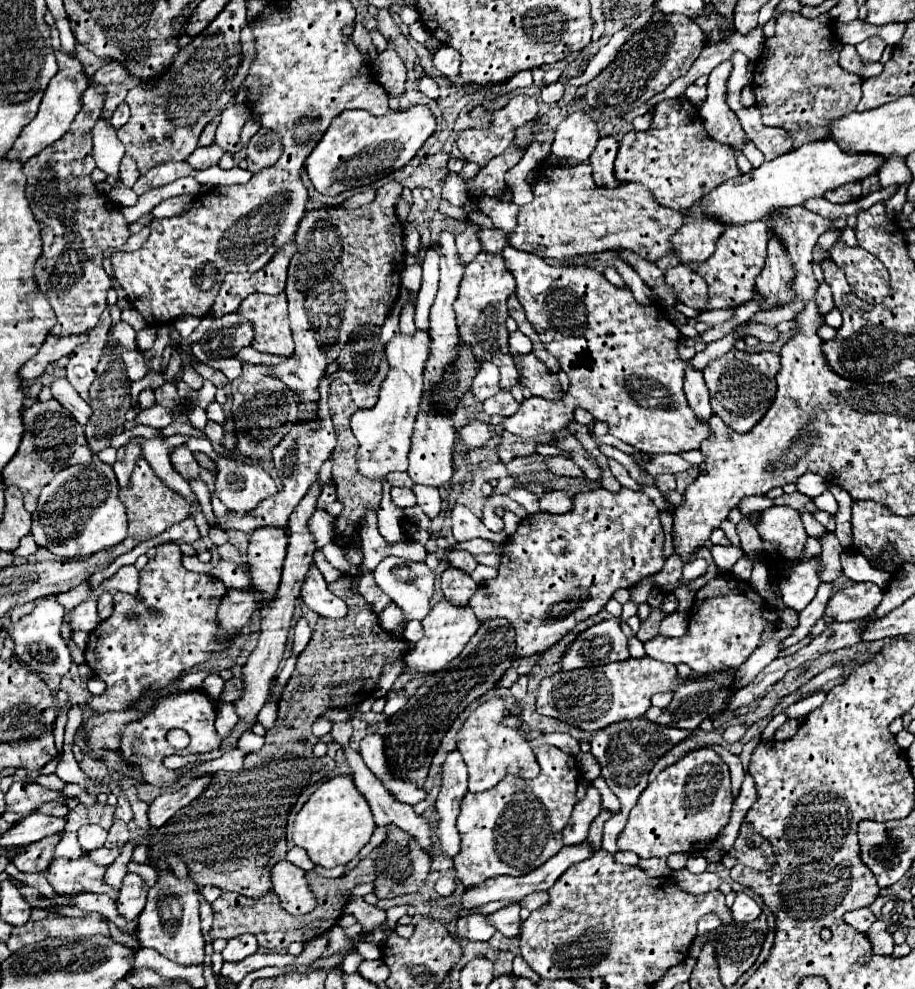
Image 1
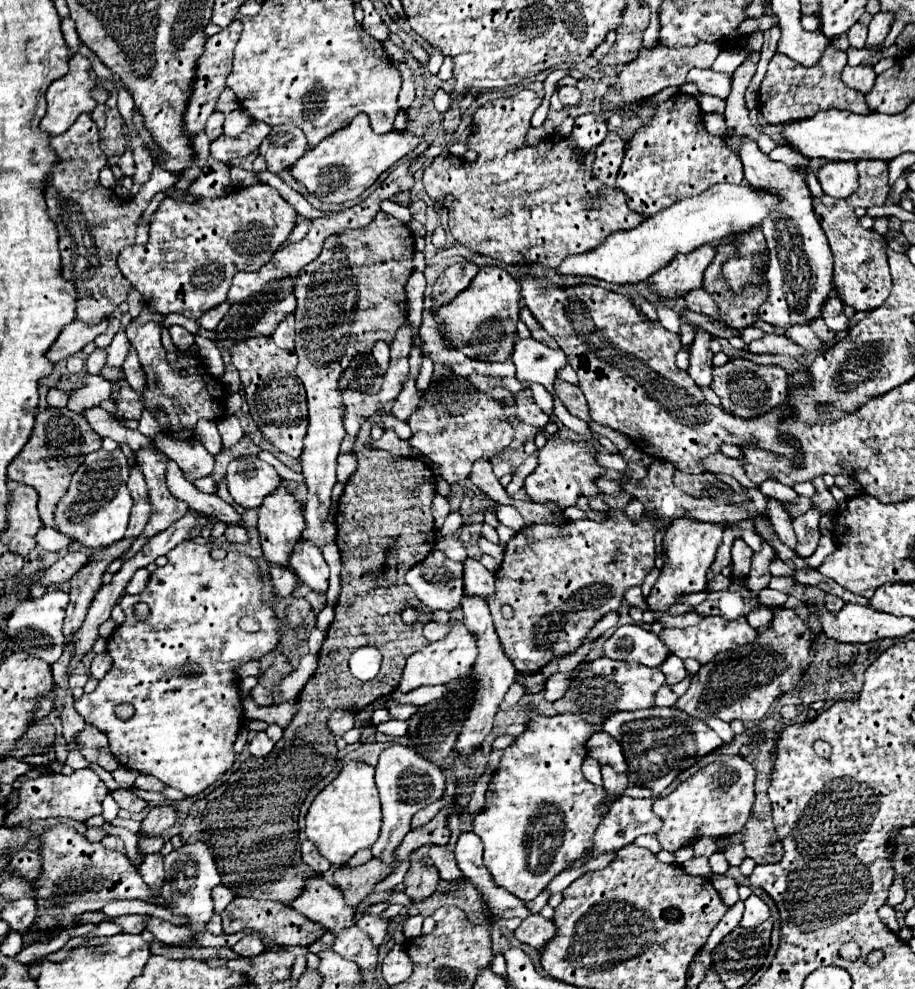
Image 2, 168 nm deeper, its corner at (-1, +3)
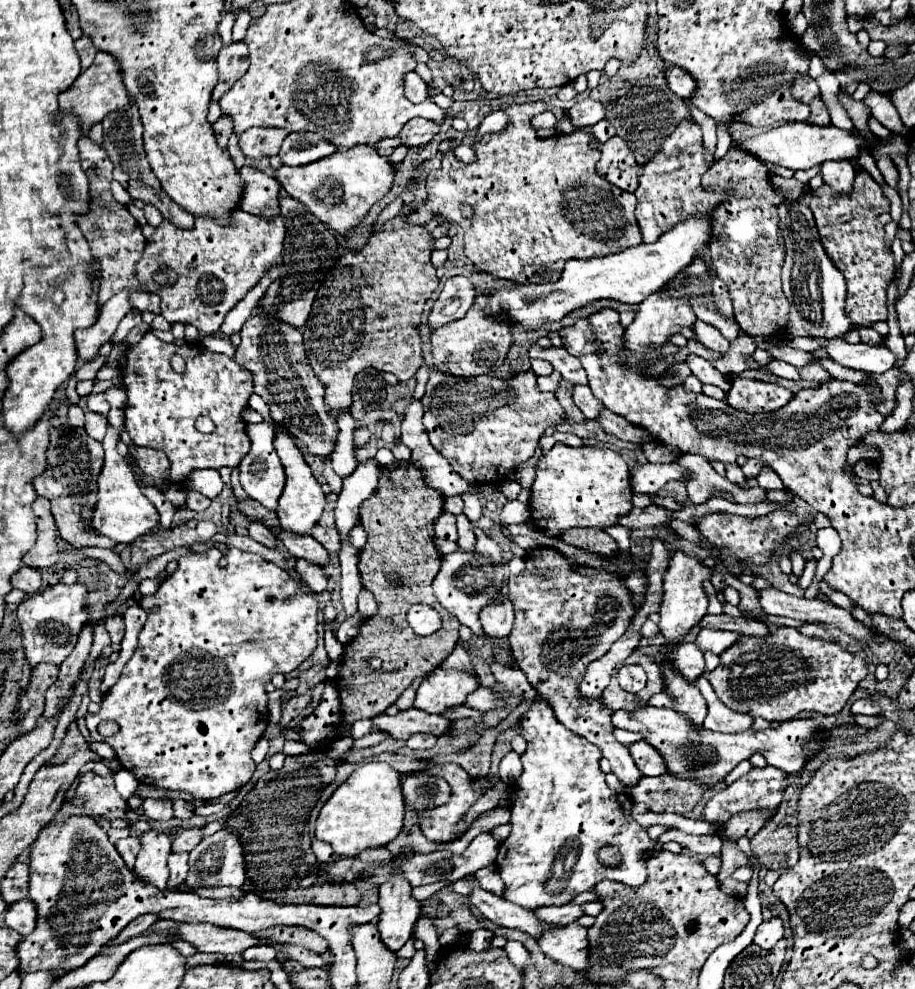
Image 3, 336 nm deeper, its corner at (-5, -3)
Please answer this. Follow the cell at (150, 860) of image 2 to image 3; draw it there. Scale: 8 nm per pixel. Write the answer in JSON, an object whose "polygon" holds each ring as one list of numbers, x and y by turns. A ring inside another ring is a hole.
{"polygon":[[181,852,181,854,171,854,169,858,169,870,171,870,171,876,169,876,169,888,175,888,179,884,185,882,187,878,187,870,189,870,189,854,187,852]]}

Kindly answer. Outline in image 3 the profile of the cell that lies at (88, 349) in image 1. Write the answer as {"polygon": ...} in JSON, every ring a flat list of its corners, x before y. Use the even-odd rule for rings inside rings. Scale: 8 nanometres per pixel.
{"polygon":[[133,308,133,310,131,310,131,314,129,314,121,324,119,324,119,330,117,330,117,332,115,332,115,336,111,338,111,344,123,342,123,340,125,340,125,336,129,334,129,330,131,330,131,328,135,328,135,326,141,322,141,314,143,314,143,312,139,312,139,310,135,310,135,308]]}

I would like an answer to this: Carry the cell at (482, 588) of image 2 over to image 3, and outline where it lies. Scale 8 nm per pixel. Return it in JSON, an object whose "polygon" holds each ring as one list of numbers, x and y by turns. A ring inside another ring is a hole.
{"polygon":[[499,594,499,602,495,606,487,606,481,614,483,630,489,638,507,638,513,626,513,606,511,602]]}

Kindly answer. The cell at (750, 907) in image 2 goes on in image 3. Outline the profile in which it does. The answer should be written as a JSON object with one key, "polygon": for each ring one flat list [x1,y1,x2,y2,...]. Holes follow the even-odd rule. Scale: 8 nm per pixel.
{"polygon":[[775,916,771,922,763,922,755,934,755,944,761,946,763,950,771,950,779,940,783,938,783,922]]}

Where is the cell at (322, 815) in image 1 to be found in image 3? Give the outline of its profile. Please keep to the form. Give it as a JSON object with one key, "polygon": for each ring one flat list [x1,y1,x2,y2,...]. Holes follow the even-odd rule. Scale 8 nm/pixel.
{"polygon":[[387,762,361,764,325,802,319,812,315,836,333,846,339,856,359,856,365,848,385,846,403,830,405,800,401,792,401,774]]}

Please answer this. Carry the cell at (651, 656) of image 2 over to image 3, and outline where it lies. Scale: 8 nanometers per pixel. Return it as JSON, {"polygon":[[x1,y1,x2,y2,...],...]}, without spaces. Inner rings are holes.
{"polygon":[[689,642,677,644,673,648,671,658,673,658,673,664,677,666,677,670,689,680,695,680,707,672,703,652,695,644,689,644]]}

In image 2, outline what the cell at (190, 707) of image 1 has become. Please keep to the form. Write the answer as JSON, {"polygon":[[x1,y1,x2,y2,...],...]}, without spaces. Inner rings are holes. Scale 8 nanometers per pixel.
{"polygon":[[191,540,167,552,167,564,151,574,145,590,135,596,135,602,145,602,151,616,143,622,131,620,131,596,121,596,119,604,125,612,125,622,107,638,107,654,113,658,113,666,91,694,85,694,80,702,74,701,74,708,87,724,95,724,107,734,109,748,123,766,151,774,165,786,193,796,215,784,237,758,231,746,243,722,243,708,233,668,241,662,257,660,277,646,279,620,261,598,259,568,249,556,229,552,223,560,213,560,205,544],[241,616,257,618,261,630,255,634,239,630,237,622],[125,702,135,708,135,714,129,720,119,720,115,708]]}

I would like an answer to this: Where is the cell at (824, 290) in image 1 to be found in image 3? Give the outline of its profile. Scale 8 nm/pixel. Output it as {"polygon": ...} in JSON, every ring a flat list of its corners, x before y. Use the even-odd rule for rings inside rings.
{"polygon":[[857,326,857,330,861,332,861,340,863,340,865,344,879,346,879,344,883,344,883,342,885,342,885,338,883,338,877,330,873,330,873,328,863,328,863,326]]}

